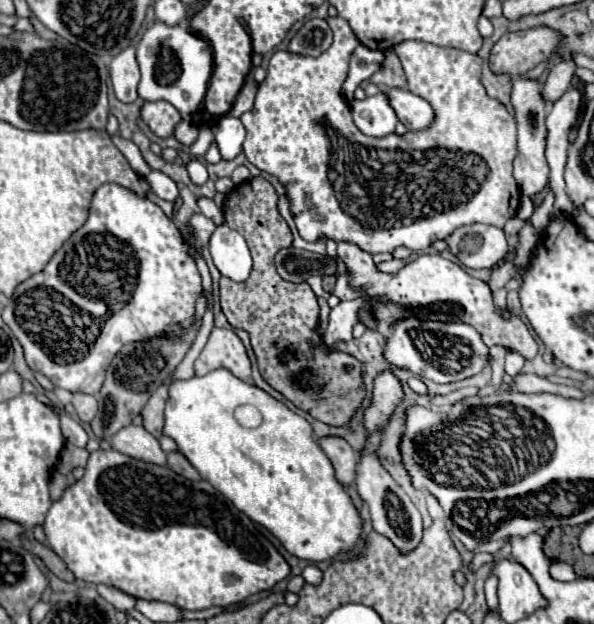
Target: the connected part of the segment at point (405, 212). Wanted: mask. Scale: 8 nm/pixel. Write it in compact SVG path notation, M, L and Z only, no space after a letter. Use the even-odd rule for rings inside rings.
M335 16L333 18L333 44L319 58L295 56L291 52L275 52L271 56L271 60L269 60L267 76L259 84L253 110L249 110L249 112L245 112L241 116L241 122L247 128L247 140L243 142L243 152L245 152L245 156L247 156L247 160L251 164L255 164L259 170L265 170L265 172L277 176L277 180L283 184L283 188L287 192L287 198L289 198L289 210L293 214L293 220L295 220L295 226L297 226L301 238L307 240L307 242L319 242L319 240L351 242L351 244L357 244L361 250L369 252L369 254L379 254L379 252L393 252L399 246L405 246L409 250L425 250L425 248L431 246L431 242L445 240L455 228L465 226L465 224L481 222L481 224L491 224L491 226L503 228L505 222L515 216L517 206L519 206L519 198L521 198L519 188L515 186L515 178L513 178L513 158L517 154L517 128L515 128L515 118L505 110L505 106L501 102L489 98L487 92L485 92L485 88L483 88L483 84L479 82L479 76L481 76L481 58L477 54L469 54L469 52L463 52L463 50L457 50L457 48L441 48L441 46L435 46L435 44L419 42L419 40L409 40L409 42L401 42L401 44L395 46L395 52L397 52L397 56L399 56L399 60L403 64L405 76L407 76L409 90L413 94L421 96L423 100L427 100L433 106L433 110L435 110L435 122L427 130L405 134L405 140L409 142L411 152L403 154L403 156L397 154L397 158L403 158L405 162L381 162L381 138L369 138L369 136L365 136L353 124L349 104L341 96L341 84L347 78L349 56L351 56L351 52L355 50L357 44L359 44L359 40L355 38L355 34L349 28L349 24L343 18ZM373 150L375 150L375 154L377 154L377 158L379 158L381 164L373 164L373 158L375 158Z

